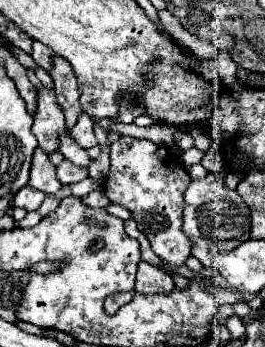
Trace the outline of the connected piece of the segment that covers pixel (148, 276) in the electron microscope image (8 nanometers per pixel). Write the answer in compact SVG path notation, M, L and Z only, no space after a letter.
M139 261L137 269L137 283L135 291L137 293L169 293L173 289L173 279L167 271L163 271L157 265L151 265L147 261Z

